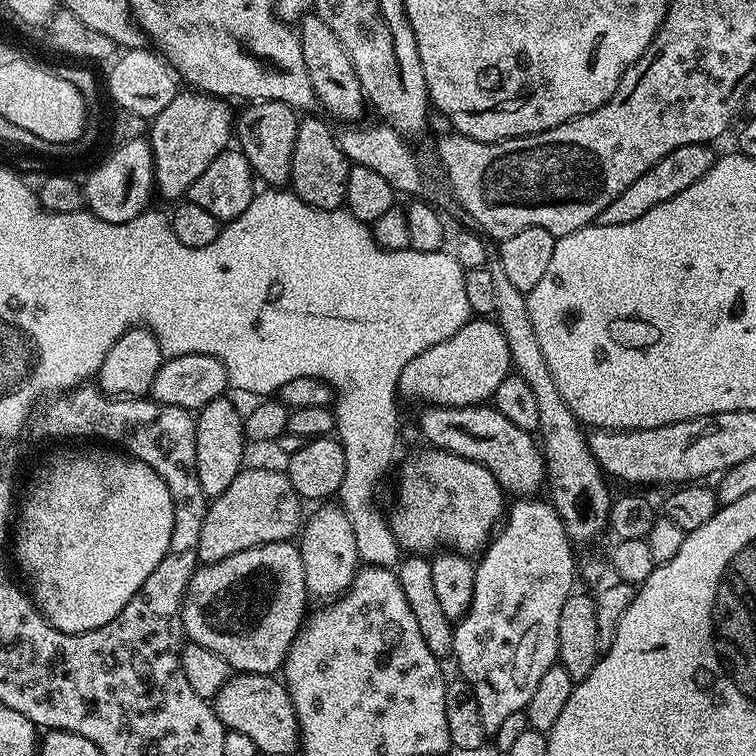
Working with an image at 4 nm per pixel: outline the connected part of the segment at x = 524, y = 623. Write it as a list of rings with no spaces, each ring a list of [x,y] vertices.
[[[520,498],[507,509],[498,531],[488,541],[476,564],[474,598],[470,610],[455,621],[452,630],[452,656],[460,667],[459,675],[474,690],[478,710],[482,710],[485,733],[495,734],[498,726],[510,714],[525,711],[538,687],[542,674],[557,663],[558,618],[566,598],[572,595],[572,571],[578,568],[578,559],[572,553],[574,541],[566,534],[566,526],[547,499]]]

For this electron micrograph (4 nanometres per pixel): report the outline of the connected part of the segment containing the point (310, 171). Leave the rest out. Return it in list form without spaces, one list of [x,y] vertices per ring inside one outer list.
[[[316,116],[303,117],[300,120],[298,134],[294,138],[290,188],[298,198],[302,198],[302,202],[318,210],[334,210],[346,201],[350,161],[340,149],[340,141],[334,128],[332,132],[333,125],[327,119],[324,120],[319,120]]]

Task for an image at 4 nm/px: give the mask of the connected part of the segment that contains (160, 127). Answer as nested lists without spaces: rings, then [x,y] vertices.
[[[180,90],[166,105],[166,110],[151,117],[152,133],[147,133],[146,139],[152,147],[155,191],[159,199],[161,196],[176,202],[187,197],[190,186],[194,186],[194,178],[198,178],[198,174],[202,174],[202,170],[206,170],[206,166],[233,143],[234,108],[232,112],[231,106],[227,99],[209,96],[199,90]]]

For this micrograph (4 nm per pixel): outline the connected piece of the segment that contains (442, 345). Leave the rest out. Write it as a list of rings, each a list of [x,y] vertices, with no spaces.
[[[472,318],[463,324],[446,342],[438,342],[430,346],[430,350],[422,350],[418,358],[410,358],[398,378],[398,392],[408,400],[421,400],[421,405],[437,408],[471,408],[491,401],[492,395],[502,386],[502,378],[513,371],[510,346],[506,335],[492,318]]]

